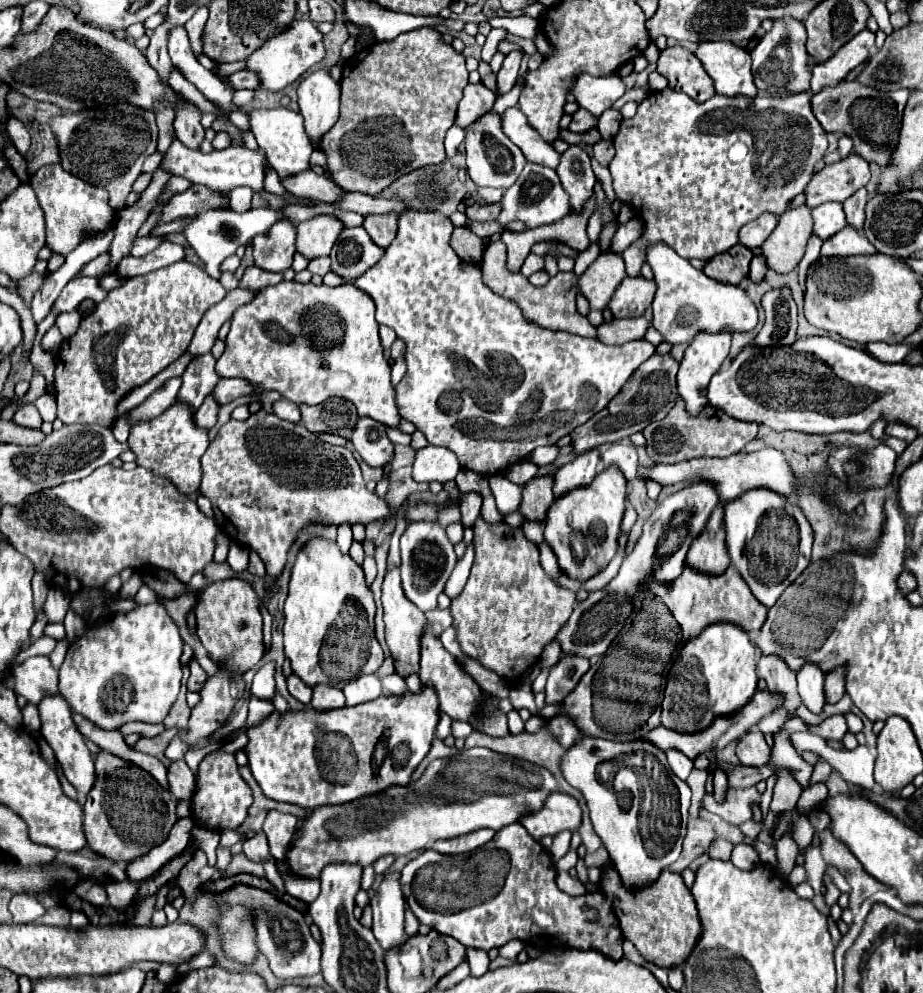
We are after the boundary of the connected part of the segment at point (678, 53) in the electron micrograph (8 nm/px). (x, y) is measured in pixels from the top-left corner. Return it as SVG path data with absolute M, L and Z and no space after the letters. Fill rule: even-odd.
M682 46L660 52L658 72L666 76L668 88L684 92L698 102L704 102L716 94L708 72L702 68L702 62Z

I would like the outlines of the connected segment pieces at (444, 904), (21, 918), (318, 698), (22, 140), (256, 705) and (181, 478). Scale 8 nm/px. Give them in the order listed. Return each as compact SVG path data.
M510 824L498 830L494 840L492 836L494 836L494 830L482 828L478 832L470 832L450 840L438 840L432 844L434 850L424 850L420 856L410 860L402 868L402 874L400 874L402 896L420 924L430 926L438 934L456 938L466 948L476 948L484 952L492 948L500 948L506 942L518 938L524 942L536 942L530 946L544 952L556 950L556 948L578 948L578 950L594 948L596 952L602 952L610 960L622 958L624 936L618 926L618 918L612 910L612 904L606 900L606 896L600 890L588 892L578 898L560 892L556 886L554 860L550 858L548 850L544 850L542 844L534 840L526 832L526 828L522 828L522 824Z
M12 896L10 912L16 924L32 924L44 914L44 906L34 896Z
M324 684L314 686L314 698L312 698L310 706L316 712L326 712L326 710L342 708L344 706L344 694L342 694L342 690L332 688L332 686L324 686Z
M10 118L8 124L6 124L6 130L8 130L8 136L10 136L12 144L16 146L16 150L18 150L20 154L26 154L26 150L28 150L28 146L30 146L30 134L28 134L26 126L24 126L20 120Z
M256 696L250 698L248 704L248 722L246 728L254 728L254 724L258 724L258 720L262 720L262 716L268 716L270 712L274 712L274 706L266 700L258 700Z
M174 404L160 416L134 424L130 430L130 450L138 456L136 464L150 468L158 476L166 476L170 482L178 486L182 494L194 494L200 486L200 456L206 452L210 440L208 430L202 430L192 420L194 412L184 404Z

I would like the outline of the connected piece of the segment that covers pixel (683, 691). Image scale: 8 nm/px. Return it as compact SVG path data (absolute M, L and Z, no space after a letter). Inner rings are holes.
M718 622L704 628L698 638L684 644L680 658L670 668L662 700L662 726L682 734L694 734L706 730L716 716L736 714L756 692L758 658L748 634L736 624Z

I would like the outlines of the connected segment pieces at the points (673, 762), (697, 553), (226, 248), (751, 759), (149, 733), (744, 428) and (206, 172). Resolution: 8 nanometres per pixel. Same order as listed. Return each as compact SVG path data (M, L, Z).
M668 750L668 752L666 752L666 758L668 758L670 770L672 770L680 780L686 780L688 774L690 774L690 770L694 768L694 762L688 760L688 758L686 758L682 752L678 752L678 750Z
M718 504L706 528L690 544L690 550L686 554L686 564L690 564L690 568L698 568L700 572L710 572L718 576L730 566L730 558L726 554L726 544L724 544L722 512L724 512L724 506Z
M264 206L264 208L254 208L248 212L232 212L232 210L210 210L210 212L202 212L194 218L194 222L190 222L184 228L184 236L188 238L190 246L196 250L196 254L206 262L206 272L214 278L220 280L220 264L224 258L228 258L230 254L236 252L238 246L248 244L256 234L266 232L274 222L284 220L284 212L272 206Z
M754 726L750 732L746 732L738 746L736 746L736 756L742 760L744 766L764 766L770 762L770 746L764 740L764 734Z
M130 722L130 724L124 724L122 726L122 734L126 736L126 734L140 734L140 736L146 736L146 738L152 738L152 736L158 736L158 734L162 734L166 728L164 728L164 724L160 722L160 724L140 724L140 722Z
M678 398L668 416L660 422L648 424L648 428L644 428L642 434L646 438L646 452L654 462L674 464L692 458L726 458L730 454L738 454L750 440L756 438L758 424L734 420L732 416L714 406L708 406L706 410L702 410L700 416L692 418L686 416L684 402L682 398Z
M174 140L174 144L164 154L158 168L168 174L182 176L182 178L190 180L192 184L202 184L210 190L230 192L232 188L238 188L238 186L250 186L254 192L262 192L264 190L264 162L266 162L266 156L262 150L252 152L246 146L242 146L242 148L230 146L220 152L214 150L210 154L202 154L200 150L190 150L182 142Z

